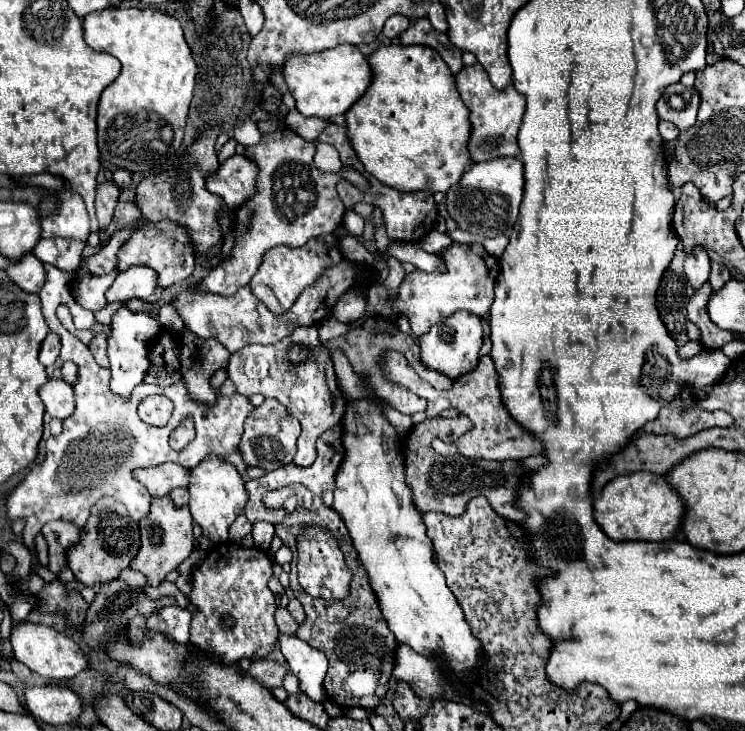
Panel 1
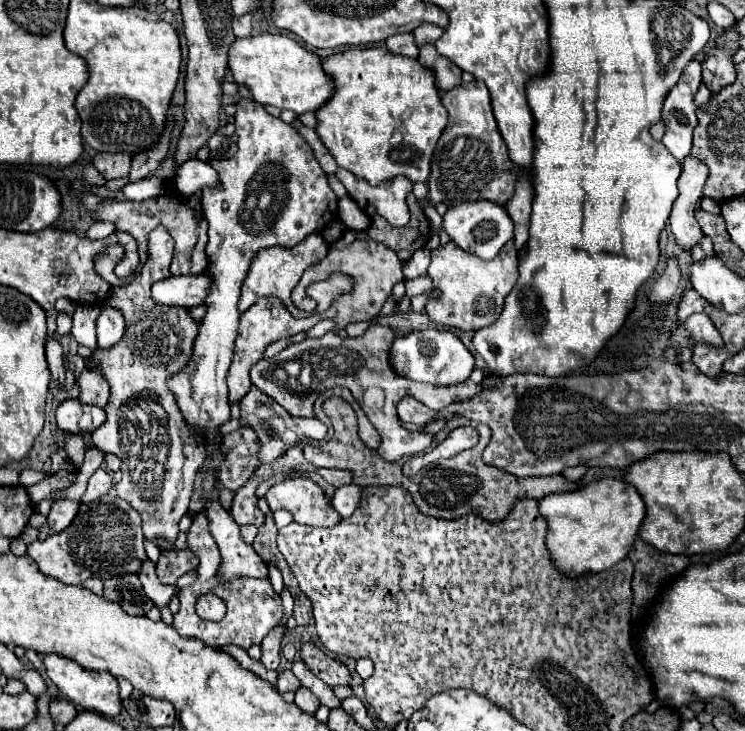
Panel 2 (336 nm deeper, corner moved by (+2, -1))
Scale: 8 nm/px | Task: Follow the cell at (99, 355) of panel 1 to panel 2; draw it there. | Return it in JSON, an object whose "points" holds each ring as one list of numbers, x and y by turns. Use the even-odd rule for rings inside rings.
{"points":[[84,368,82,374,76,380,78,388,80,388,80,400,86,404,94,404,104,408,108,402,108,380,102,376,102,372,96,368]]}

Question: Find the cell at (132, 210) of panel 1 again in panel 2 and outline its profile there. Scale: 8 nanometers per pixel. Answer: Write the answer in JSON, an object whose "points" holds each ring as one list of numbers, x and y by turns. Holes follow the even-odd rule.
{"points":[[72,192,72,198,78,200,78,204,82,204,86,208,86,212,96,220,96,222,110,222,116,226,118,232,128,232,136,238,138,246,138,254,140,257,139,268,141,268,147,260,147,244,144,249,139,249,140,240,146,240,148,232,152,232,156,226,164,226,170,236,176,242,174,248,174,258,172,258,172,266,170,266,170,274,174,276,182,276,182,274,202,274,206,270,206,254,204,254,204,246,208,242,206,230,208,224,202,216,198,216,192,208,188,208,184,202,178,202,172,196,158,196,158,198,150,198,150,200,142,200,142,202,118,202,118,200,108,200,108,198,100,198,96,194,78,194]]}

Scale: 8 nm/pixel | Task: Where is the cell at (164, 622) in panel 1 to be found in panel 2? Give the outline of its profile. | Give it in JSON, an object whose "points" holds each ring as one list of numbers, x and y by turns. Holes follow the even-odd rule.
{"points":[[146,560,146,562,142,564,142,570,140,570,138,578,140,578,142,586,144,586,146,596,154,602,154,606,164,608,164,606,170,604,172,596,176,596,176,586,164,586,164,584,156,578,156,572,154,572,154,570,156,570,156,566,154,566,150,560]]}

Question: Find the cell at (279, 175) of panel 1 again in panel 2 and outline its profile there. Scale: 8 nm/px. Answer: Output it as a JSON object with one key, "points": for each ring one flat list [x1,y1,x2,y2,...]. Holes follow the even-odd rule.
{"points":[[238,100,236,134,238,152,228,160,212,160,220,174,222,190,202,192,202,214,208,220,208,268,212,278,206,296,206,316,198,326,190,362,166,384,176,398,176,404,190,428,200,430,204,446,214,444,212,468,206,470,202,490,210,494,218,484,218,468,224,462,220,426,230,422,230,404,226,388,226,372,234,354,238,334,238,298,242,282,250,270,254,256,262,248,286,246,292,248,308,234,322,232,338,214,338,200,328,186,328,178,314,158,310,144,296,128,264,110,252,100]]}

